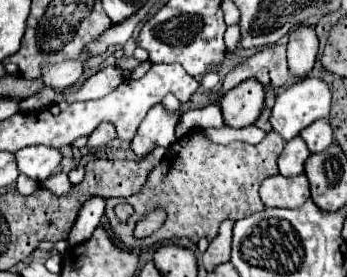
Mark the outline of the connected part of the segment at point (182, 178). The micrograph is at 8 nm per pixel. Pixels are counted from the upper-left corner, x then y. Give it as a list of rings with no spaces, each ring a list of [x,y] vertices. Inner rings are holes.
[[[195,129],[189,135],[177,139],[167,149],[163,163],[149,173],[145,187],[137,195],[131,195],[127,199],[107,201],[105,213],[109,217],[109,223],[127,247],[143,247],[177,237],[189,237],[193,241],[207,237],[211,241],[215,239],[219,223],[223,219],[237,221],[265,209],[259,197],[259,187],[263,179],[279,173],[277,159],[283,151],[283,145],[285,141],[275,131],[269,131],[259,145],[249,145],[241,141],[229,145],[217,145],[217,143],[209,143],[209,139],[205,139],[205,133],[201,129]],[[125,201],[133,205],[135,213],[127,221],[119,221],[115,215],[115,205]],[[153,207],[163,207],[167,211],[165,225],[155,235],[149,235],[145,239],[133,237],[137,219],[147,211],[151,211]]]

